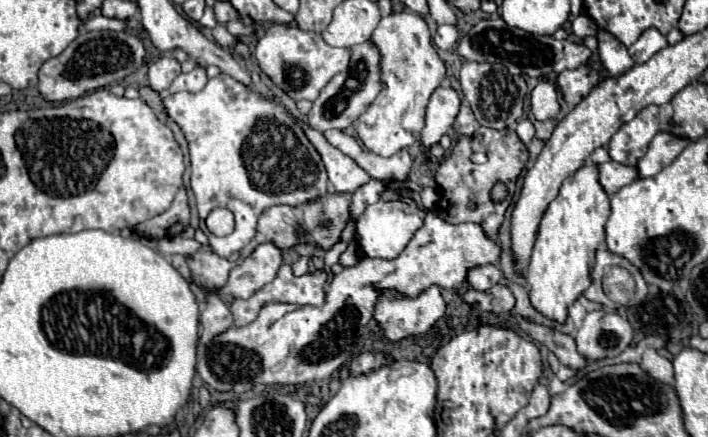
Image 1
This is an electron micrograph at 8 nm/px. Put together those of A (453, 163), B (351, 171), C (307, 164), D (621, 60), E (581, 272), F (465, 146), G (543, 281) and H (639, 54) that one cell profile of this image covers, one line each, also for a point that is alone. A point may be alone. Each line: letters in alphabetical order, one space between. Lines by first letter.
A F
B
C
D
E G
H

